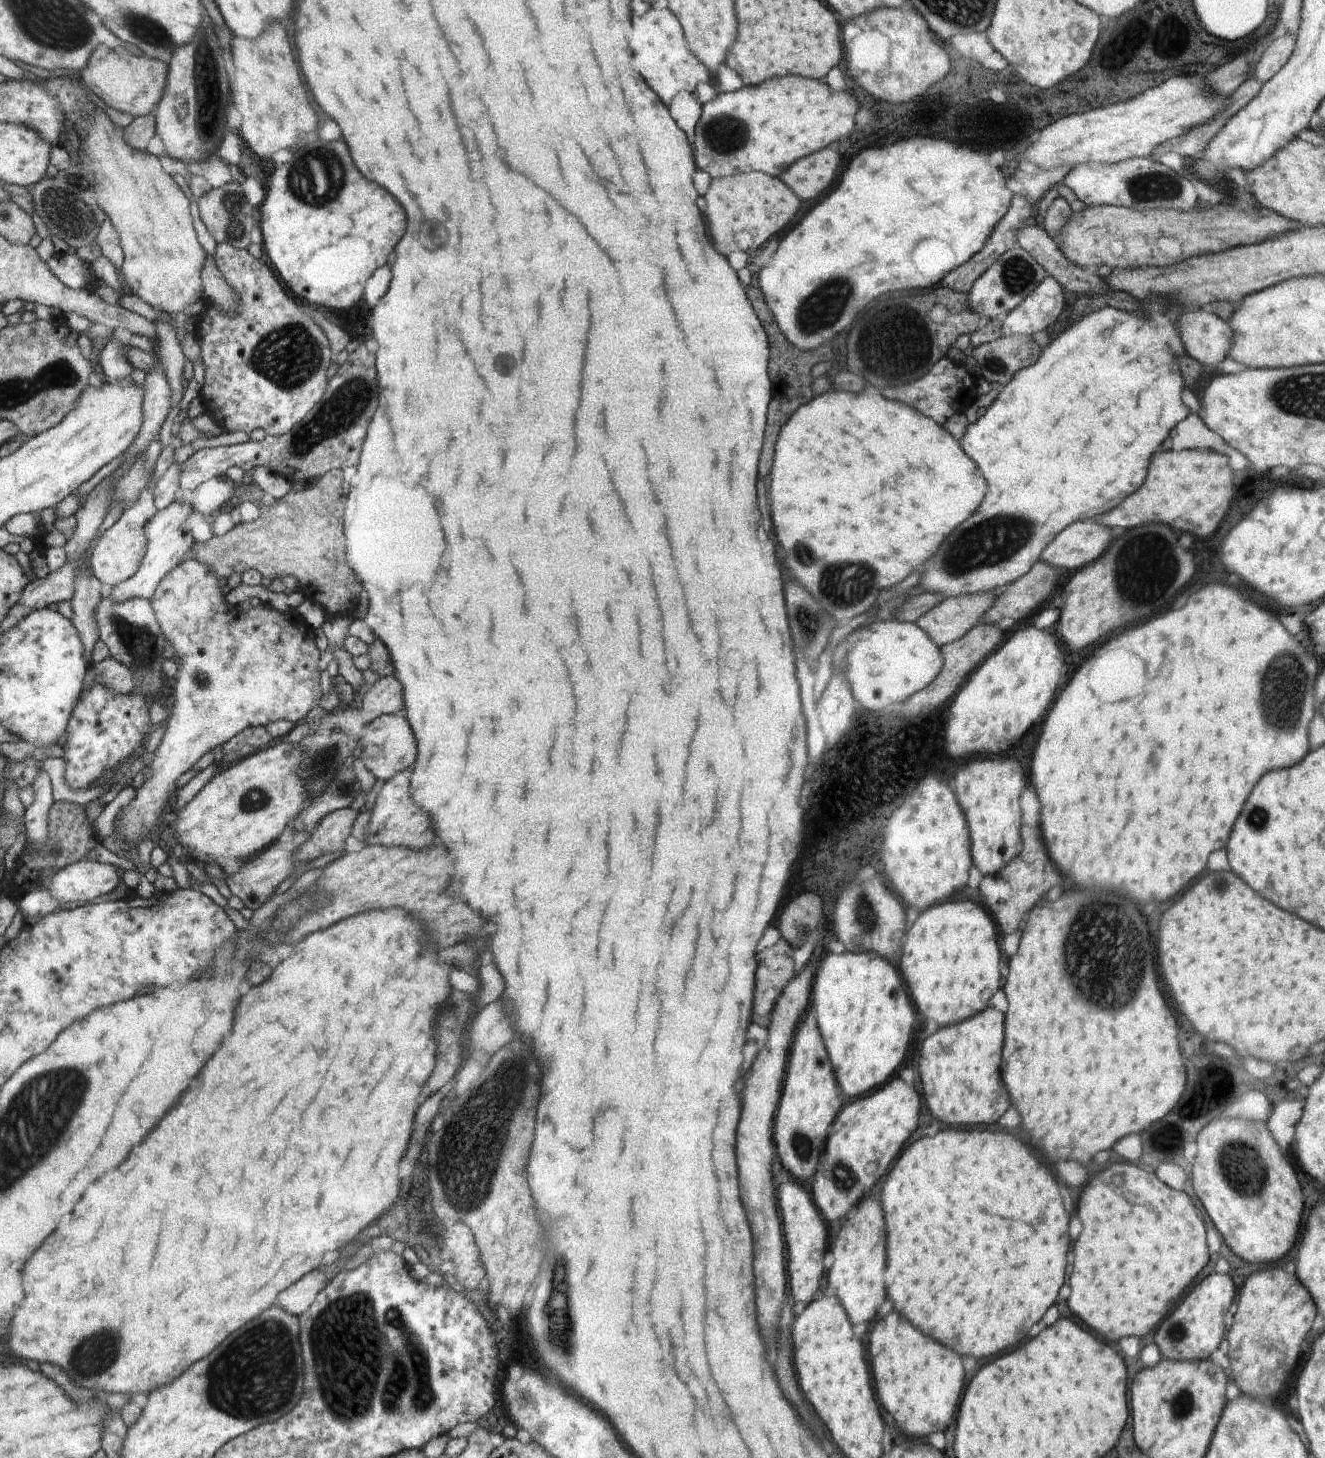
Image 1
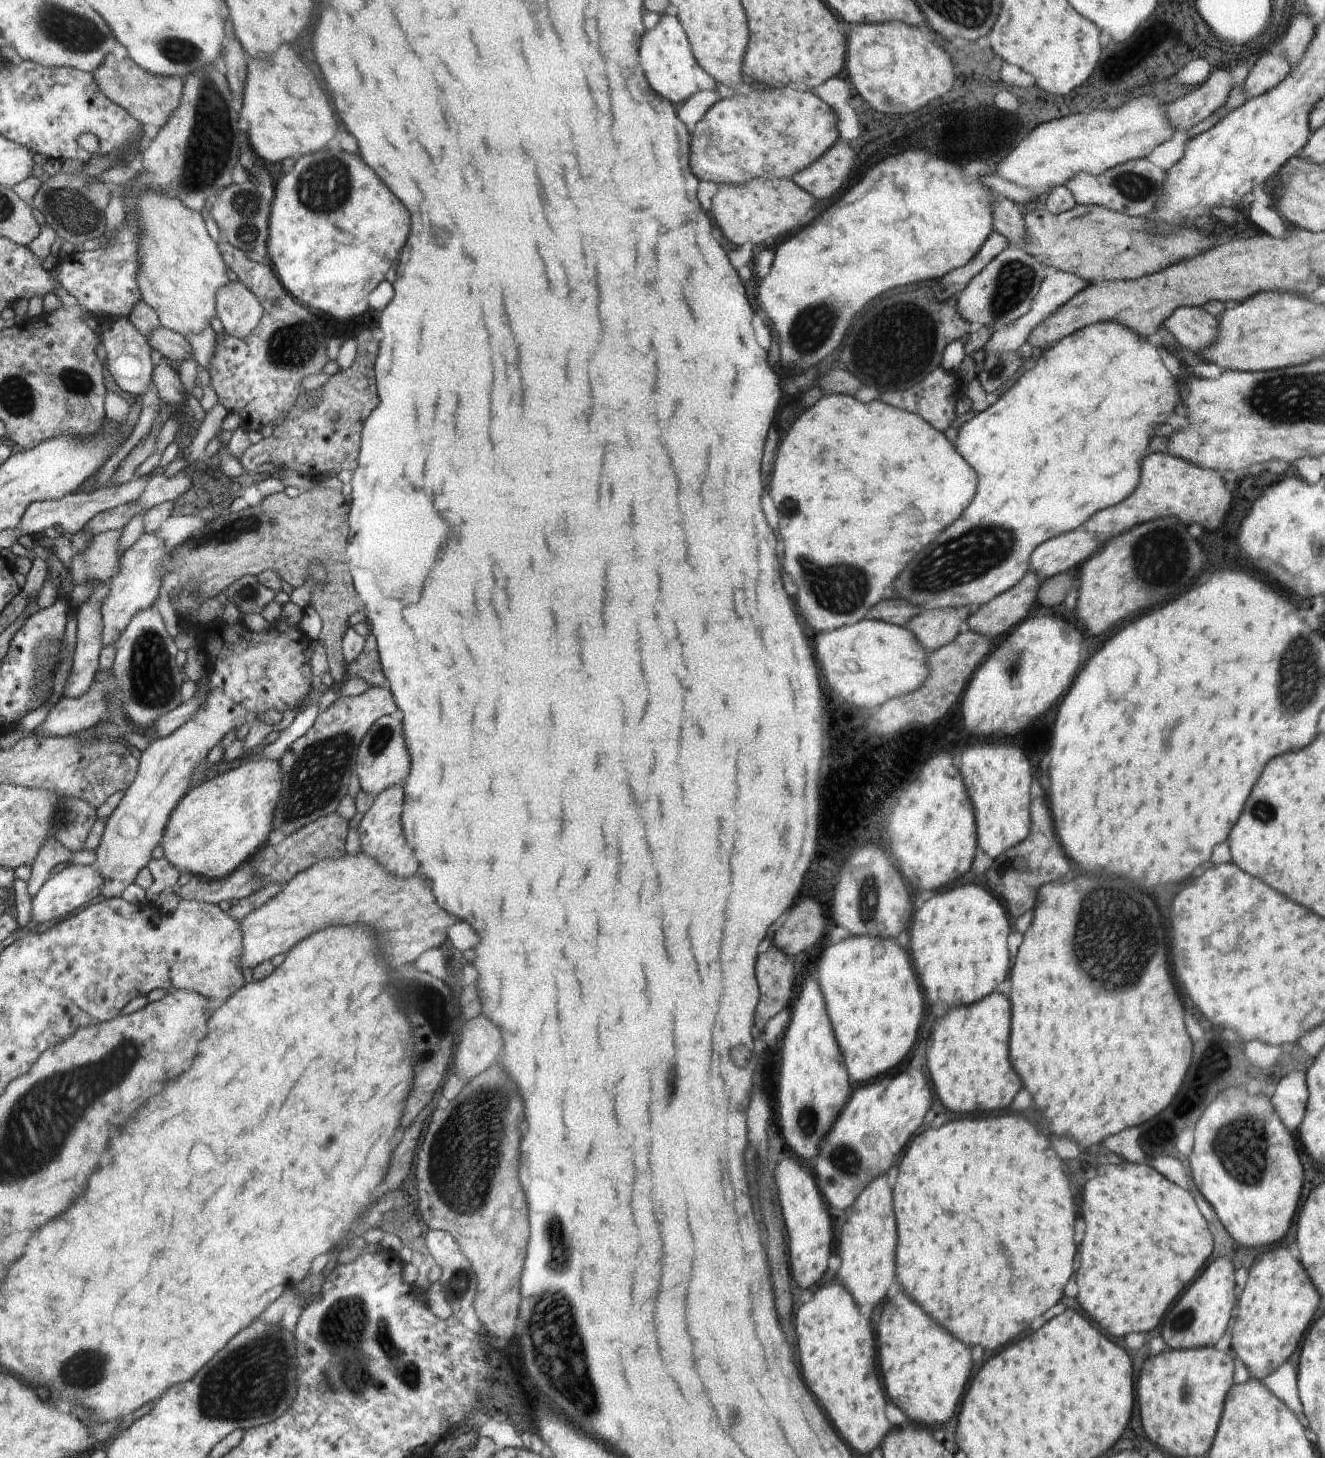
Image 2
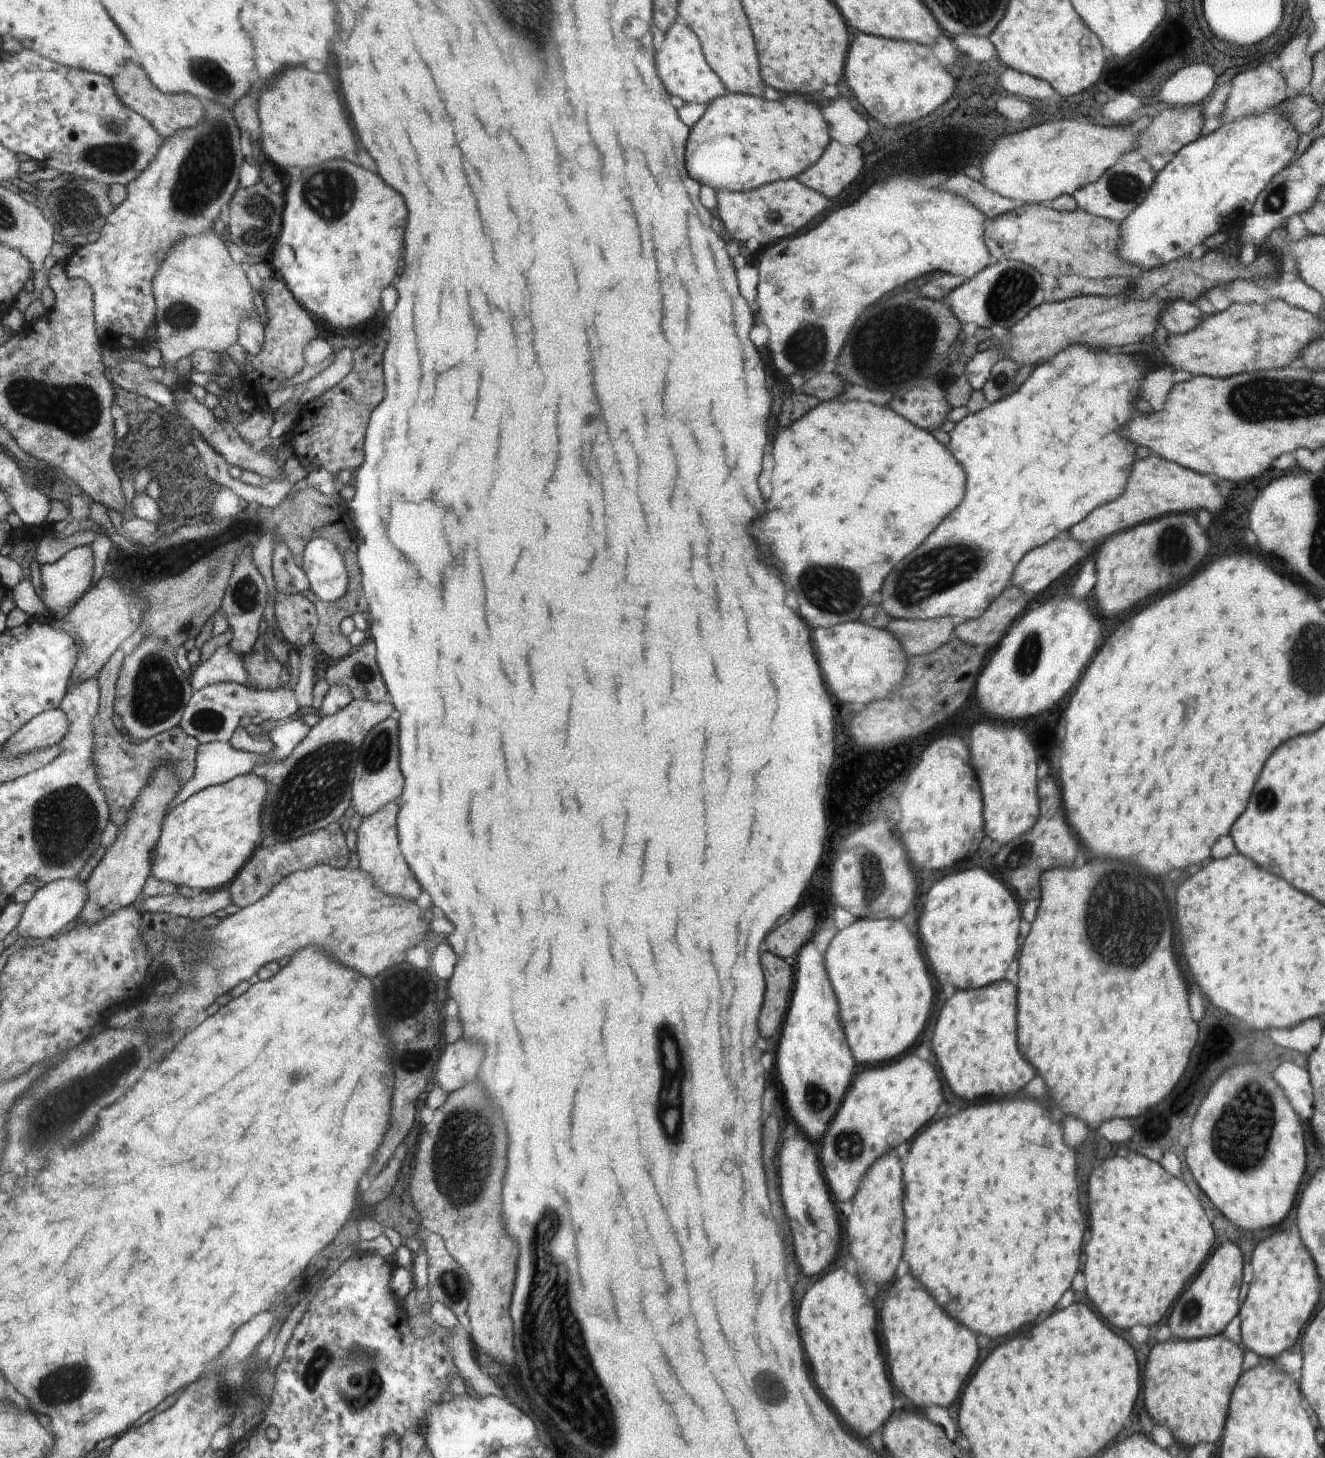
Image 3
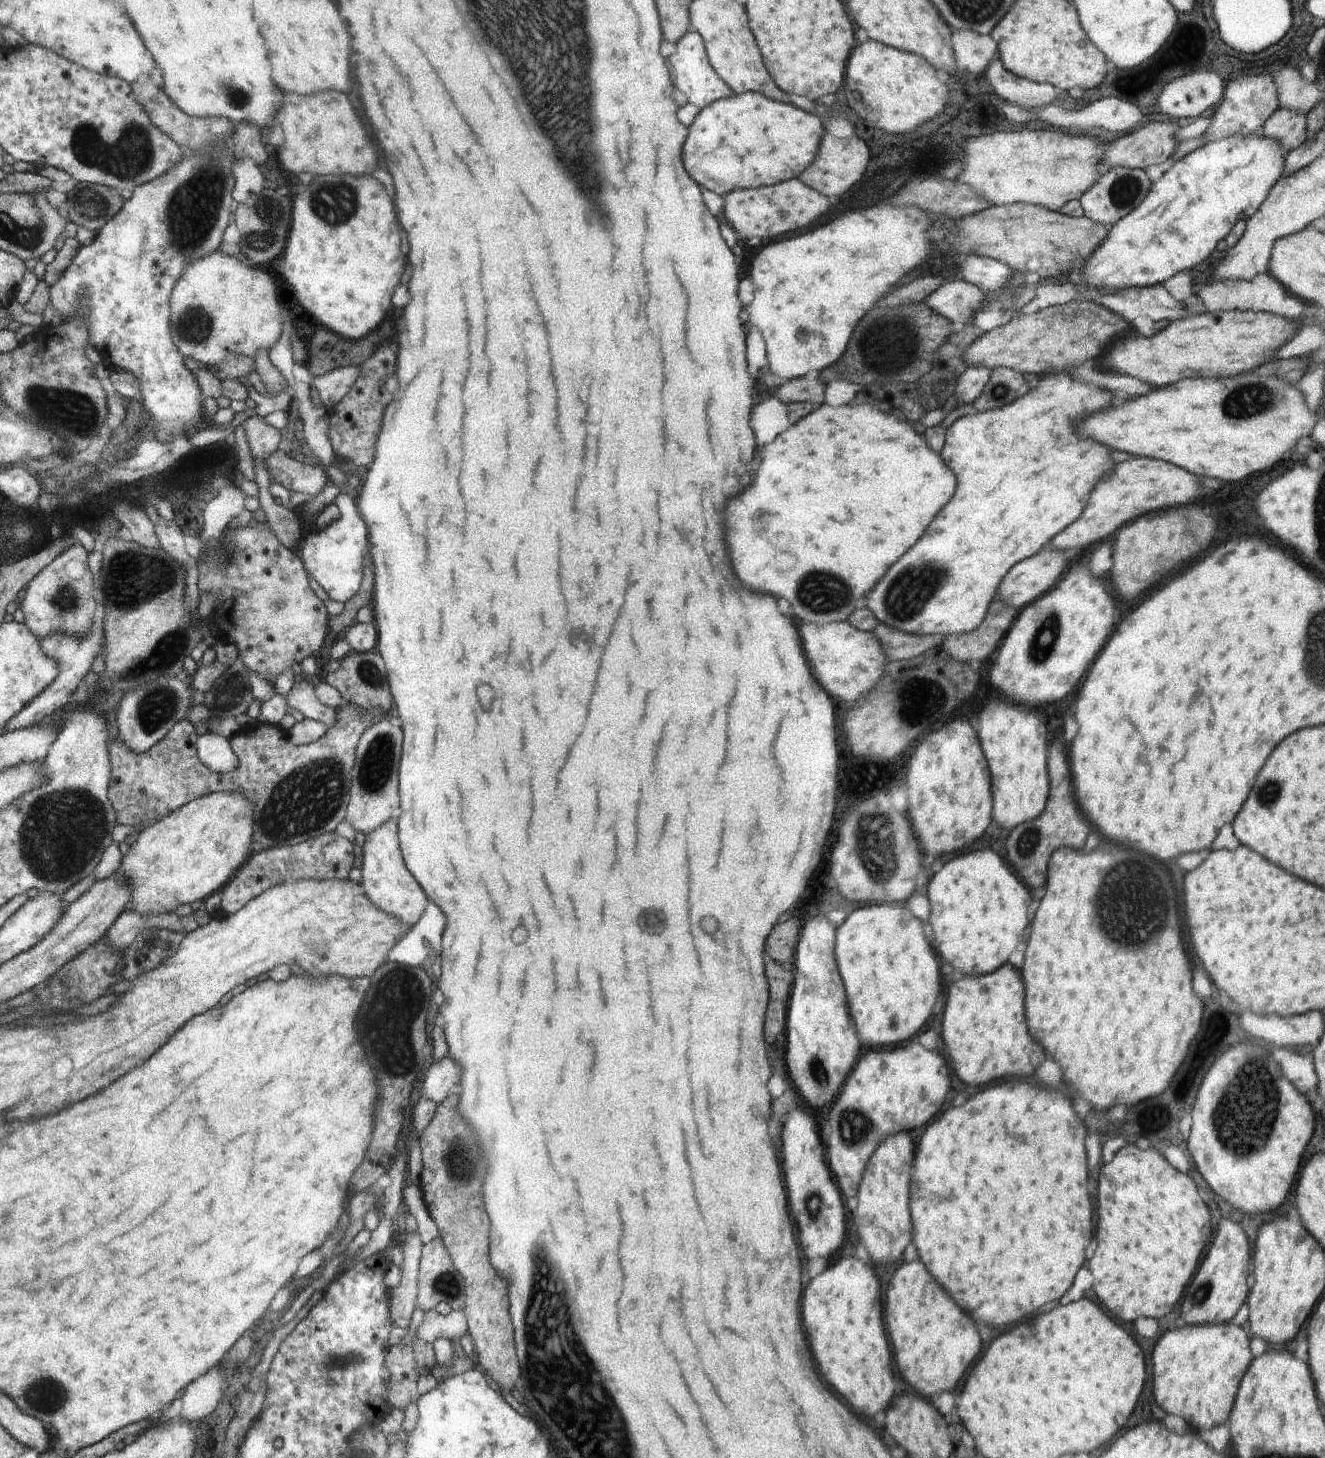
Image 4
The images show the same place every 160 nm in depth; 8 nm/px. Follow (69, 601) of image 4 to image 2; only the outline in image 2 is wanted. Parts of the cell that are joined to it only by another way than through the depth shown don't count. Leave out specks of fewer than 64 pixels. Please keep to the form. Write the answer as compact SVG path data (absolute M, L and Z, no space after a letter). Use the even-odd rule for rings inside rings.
M107 530L94 536L89 549L82 555L74 552L70 576L66 585L89 582L97 579L107 583L121 573L121 554L119 530ZM72 580L72 583L69 583Z

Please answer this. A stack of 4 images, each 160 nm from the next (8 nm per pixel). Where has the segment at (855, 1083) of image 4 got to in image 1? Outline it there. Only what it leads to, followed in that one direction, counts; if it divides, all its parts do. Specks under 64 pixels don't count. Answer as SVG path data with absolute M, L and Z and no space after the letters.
M892 1076L892 1082L886 1082L882 1088L875 1089L872 1094L852 1100L852 1104L844 1104L834 1122L829 1126L828 1142L825 1145L824 1155L817 1166L817 1174L811 1184L814 1202L817 1202L822 1214L826 1214L828 1222L845 1220L853 1212L857 1204L866 1198L874 1184L888 1172L890 1164L902 1152L902 1146L916 1128L920 1116L920 1097L912 1086L904 1084L900 1077Z

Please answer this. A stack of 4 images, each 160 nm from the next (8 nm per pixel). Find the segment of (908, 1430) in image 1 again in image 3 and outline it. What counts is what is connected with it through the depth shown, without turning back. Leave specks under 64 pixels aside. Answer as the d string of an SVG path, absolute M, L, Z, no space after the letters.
M910 1272L886 1287L880 1316L892 1382L900 1394L924 1410L932 1405L952 1409L964 1380L978 1360L976 1336L942 1312Z

